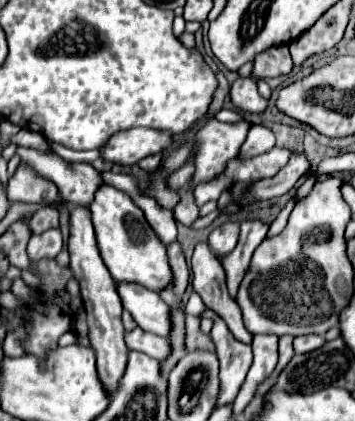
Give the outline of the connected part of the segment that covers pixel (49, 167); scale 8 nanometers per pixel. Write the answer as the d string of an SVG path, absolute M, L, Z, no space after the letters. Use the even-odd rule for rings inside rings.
M20 145L16 147L16 155L38 177L52 181L70 205L88 205L94 199L94 189L102 183L100 173L90 163L68 163L56 153Z

